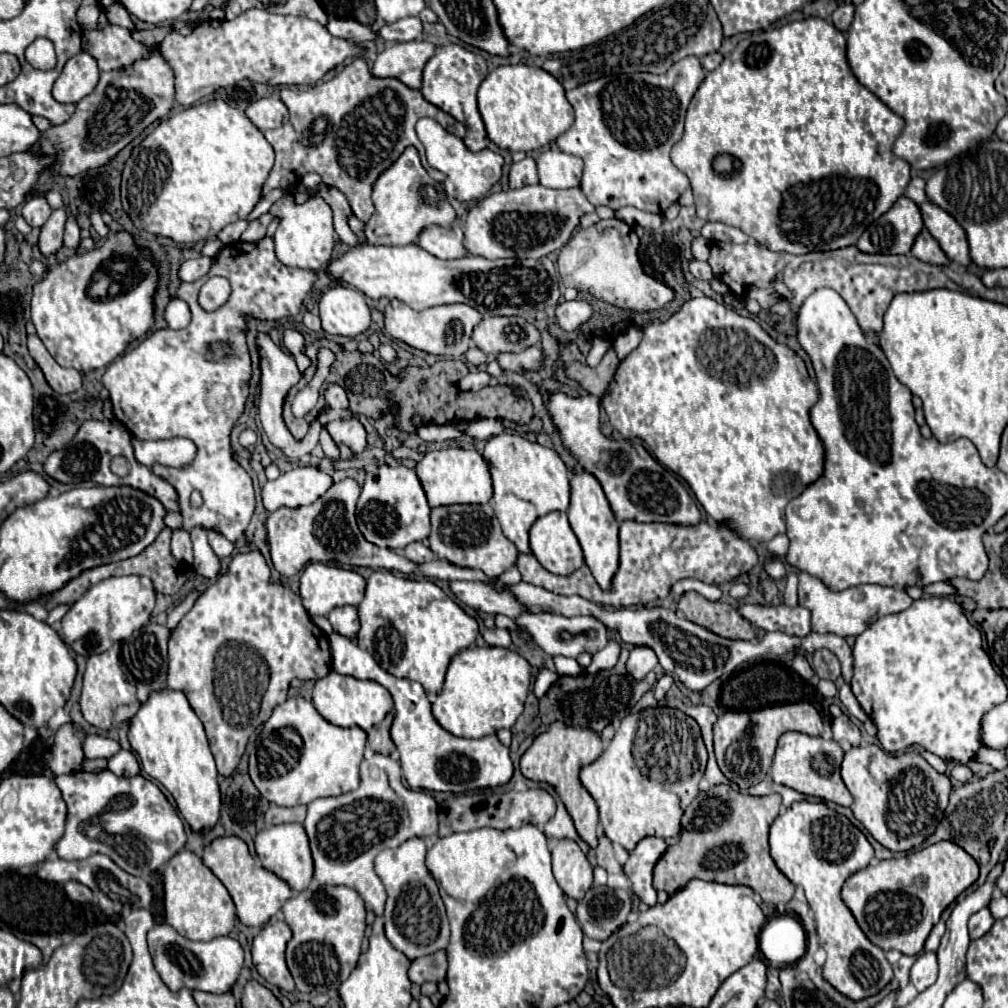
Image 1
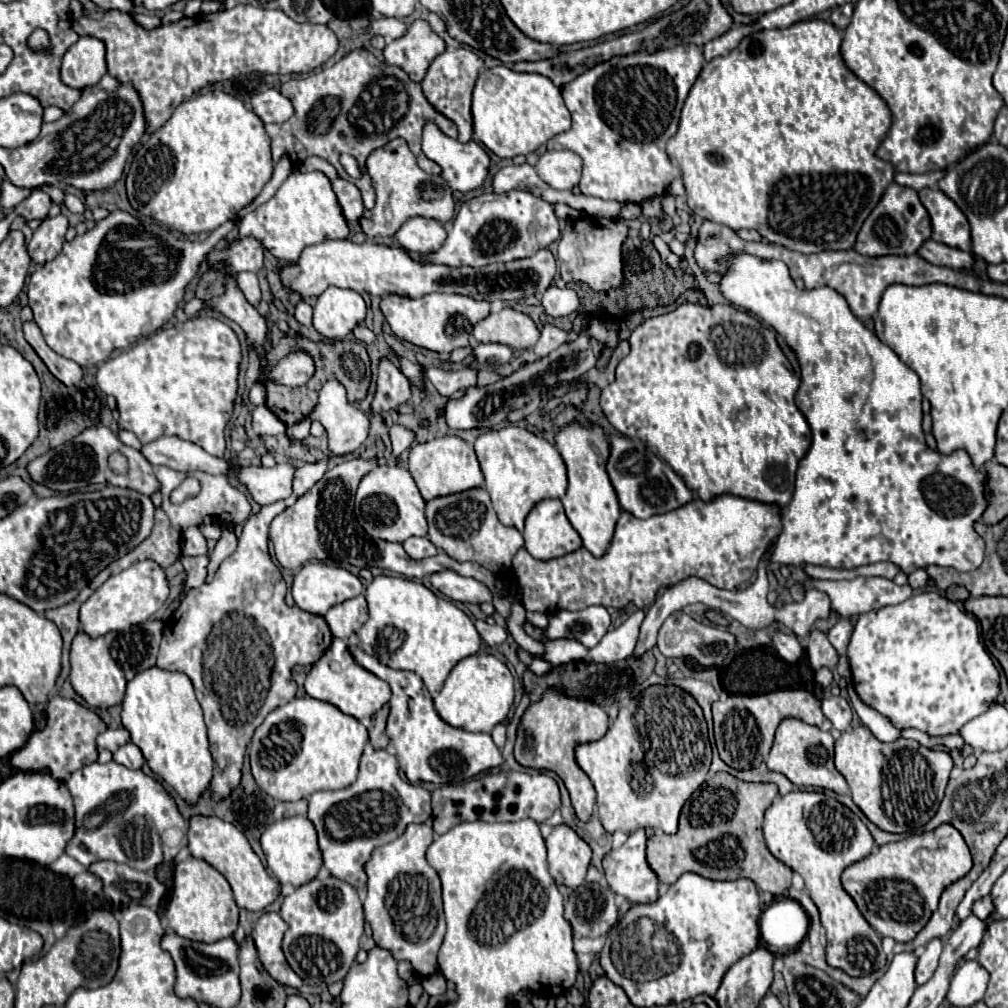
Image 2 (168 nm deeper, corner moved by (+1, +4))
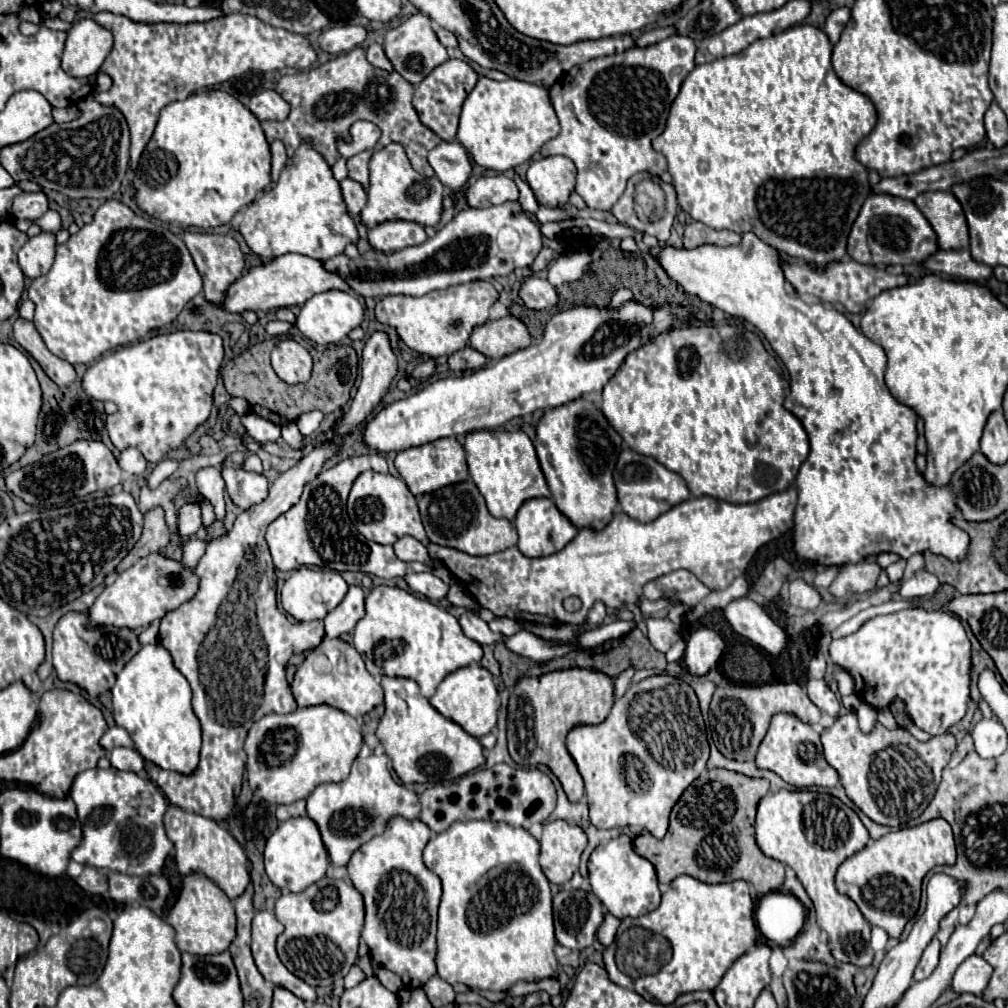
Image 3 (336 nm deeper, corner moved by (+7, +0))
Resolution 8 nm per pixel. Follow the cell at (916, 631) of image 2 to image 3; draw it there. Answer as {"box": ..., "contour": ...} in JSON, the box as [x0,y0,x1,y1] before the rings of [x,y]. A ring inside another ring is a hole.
{"box":[828,607,970,735],"contour":[[[920,607],[904,609],[900,613],[890,613],[866,621],[856,633],[832,641],[828,647],[830,659],[842,665],[856,681],[860,699],[868,701],[872,707],[888,707],[892,699],[900,697],[908,705],[908,713],[914,725],[930,735],[946,733],[956,721],[966,715],[966,705],[970,701],[970,641],[958,617],[944,611],[924,611]]]}

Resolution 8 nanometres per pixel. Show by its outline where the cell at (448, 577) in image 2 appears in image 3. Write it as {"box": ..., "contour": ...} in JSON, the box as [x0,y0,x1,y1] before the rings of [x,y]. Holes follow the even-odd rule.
{"box":[404,573,448,601],"contour":[[[410,573],[404,577],[404,581],[414,593],[424,595],[430,601],[444,599],[448,593],[448,585],[442,579],[438,579],[434,573]]]}

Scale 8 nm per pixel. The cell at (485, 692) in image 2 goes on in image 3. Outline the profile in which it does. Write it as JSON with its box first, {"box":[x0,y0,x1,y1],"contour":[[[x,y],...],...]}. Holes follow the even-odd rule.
{"box":[430,663,500,739],"contour":[[[472,663],[468,667],[462,667],[450,675],[438,685],[436,695],[430,697],[430,703],[448,719],[456,721],[464,731],[468,731],[472,737],[480,739],[488,735],[496,727],[496,715],[500,709],[500,695],[496,689],[496,683],[484,667],[478,663]]]}

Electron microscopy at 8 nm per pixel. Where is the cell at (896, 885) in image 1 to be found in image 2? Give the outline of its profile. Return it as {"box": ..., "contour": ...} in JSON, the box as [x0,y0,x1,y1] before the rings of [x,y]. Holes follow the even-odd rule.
{"box":[842,825,972,943],"contour":[[[940,825],[938,829],[922,835],[910,835],[898,843],[888,843],[876,847],[866,859],[850,865],[842,873],[842,887],[854,899],[864,919],[882,937],[892,937],[898,943],[910,943],[920,929],[930,921],[932,913],[938,909],[938,899],[944,889],[958,879],[962,879],[972,869],[972,855],[962,839],[962,835],[952,825]]]}

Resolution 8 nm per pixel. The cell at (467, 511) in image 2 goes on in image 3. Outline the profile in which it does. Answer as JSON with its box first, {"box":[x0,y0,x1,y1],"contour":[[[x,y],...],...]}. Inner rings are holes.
{"box":[418,479,518,555],"contour":[[[472,479],[446,485],[438,491],[418,497],[418,507],[420,507],[420,517],[426,529],[428,541],[432,543],[454,547],[468,555],[490,555],[490,553],[498,553],[508,547],[514,547],[518,543],[514,525],[508,519],[496,519],[488,513],[484,497]]]}

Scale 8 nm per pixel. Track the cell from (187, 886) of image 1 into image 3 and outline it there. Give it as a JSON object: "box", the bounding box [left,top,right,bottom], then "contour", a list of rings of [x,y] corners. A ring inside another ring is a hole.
{"box":[168,873,236,955],"contour":[[[194,873],[184,877],[178,901],[168,913],[168,923],[176,929],[176,947],[192,955],[216,955],[230,947],[236,937],[236,917],[232,901],[208,877]]]}

